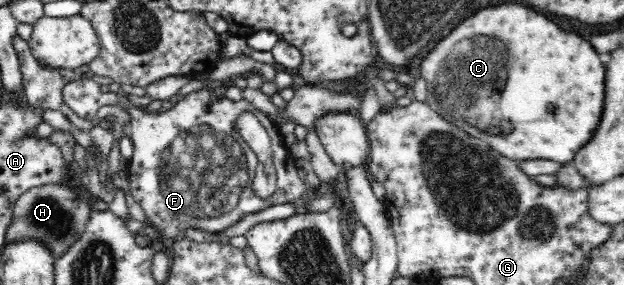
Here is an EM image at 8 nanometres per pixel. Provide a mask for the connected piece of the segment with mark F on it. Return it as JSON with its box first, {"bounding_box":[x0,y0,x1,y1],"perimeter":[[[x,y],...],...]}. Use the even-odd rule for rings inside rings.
{"bounding_box":[62,78,323,242],"perimeter":[[[88,78],[74,80],[62,89],[64,102],[82,119],[99,122],[98,111],[105,105],[116,107],[120,113],[124,113],[118,120],[120,127],[131,127],[131,140],[133,143],[133,154],[128,160],[127,174],[128,185],[131,196],[140,204],[146,212],[147,224],[152,225],[167,242],[175,240],[184,235],[186,229],[195,227],[202,231],[221,232],[228,229],[234,223],[238,223],[242,217],[249,213],[258,213],[268,209],[271,205],[295,202],[305,192],[314,192],[315,197],[322,194],[323,188],[314,188],[303,184],[297,173],[295,158],[289,148],[284,144],[280,133],[280,127],[262,111],[259,111],[245,99],[232,101],[228,97],[212,97],[212,91],[206,85],[199,85],[187,89],[184,96],[168,111],[161,110],[160,113],[149,113],[144,102],[135,102],[132,87],[128,84],[114,82],[110,85],[110,91],[103,93],[101,85]],[[242,113],[252,113],[262,126],[269,132],[272,140],[272,155],[275,167],[279,173],[276,191],[267,198],[258,197],[252,189],[252,182],[256,171],[255,151],[246,143],[246,140],[235,128],[235,121],[240,119]]]}

